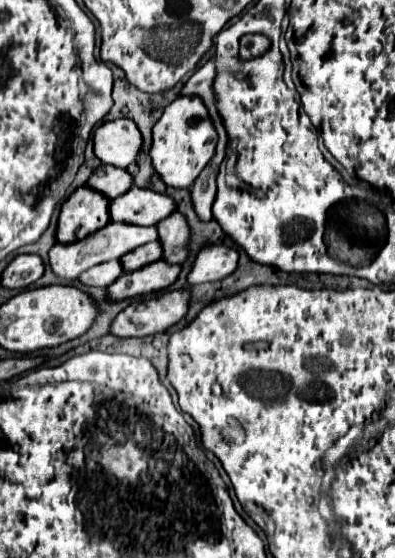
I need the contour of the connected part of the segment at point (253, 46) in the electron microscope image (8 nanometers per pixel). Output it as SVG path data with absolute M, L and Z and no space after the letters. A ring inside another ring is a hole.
M245 35L239 47L239 59L247 61L251 57L259 57L265 49L269 49L269 39L263 35Z

